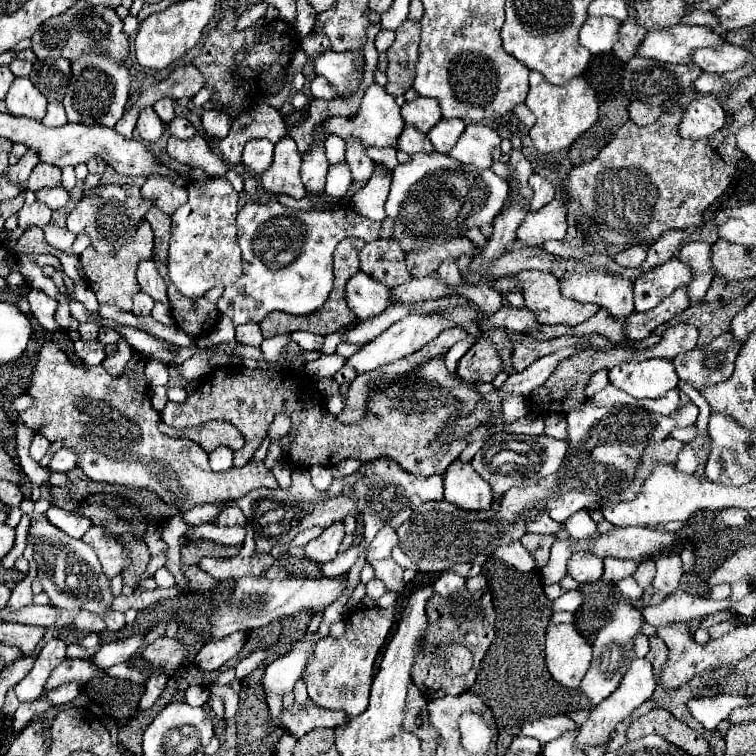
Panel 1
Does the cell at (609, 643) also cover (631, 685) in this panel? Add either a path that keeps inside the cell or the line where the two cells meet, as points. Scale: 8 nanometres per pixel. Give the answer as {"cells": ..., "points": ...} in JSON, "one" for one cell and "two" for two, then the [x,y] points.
{"cells":"two","points":[[591,712],[601,701],[607,699],[619,687],[624,674],[636,658]]}

